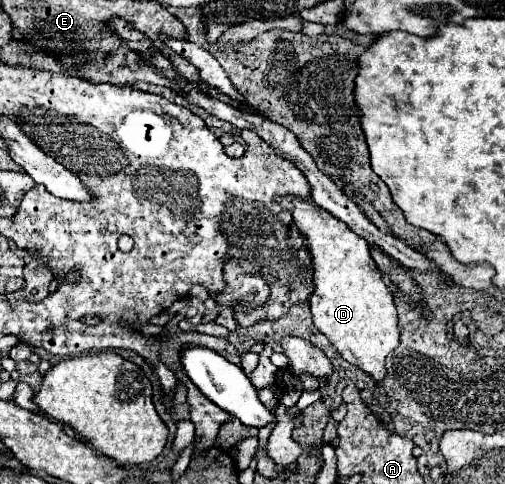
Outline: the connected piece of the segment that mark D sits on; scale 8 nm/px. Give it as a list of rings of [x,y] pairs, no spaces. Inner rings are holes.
[[[294,195],[280,197],[278,201],[284,211],[292,213],[292,221],[304,237],[304,247],[312,257],[314,291],[308,303],[314,327],[330,339],[342,359],[360,367],[376,381],[382,381],[386,375],[384,359],[400,343],[400,329],[392,293],[376,261],[372,261],[368,241],[312,201]]]

